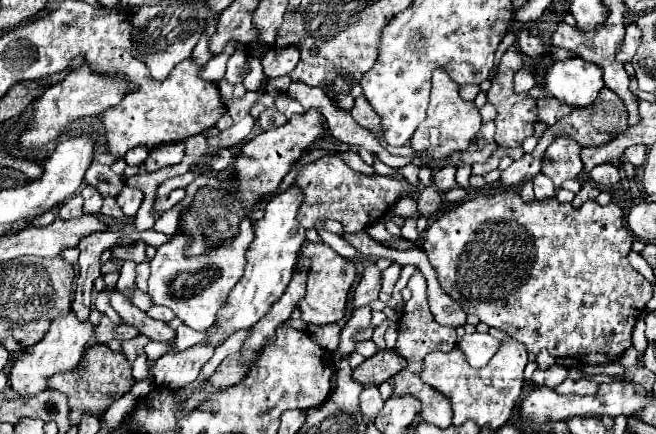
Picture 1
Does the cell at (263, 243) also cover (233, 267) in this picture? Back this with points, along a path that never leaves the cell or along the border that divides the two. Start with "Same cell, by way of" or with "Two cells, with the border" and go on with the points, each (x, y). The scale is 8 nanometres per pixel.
Two cells, with the border (215, 325), (218, 314), (229, 303), (230, 292), (242, 279), (245, 272), (246, 254), (254, 243), (254, 238), (256, 238), (255, 221)

